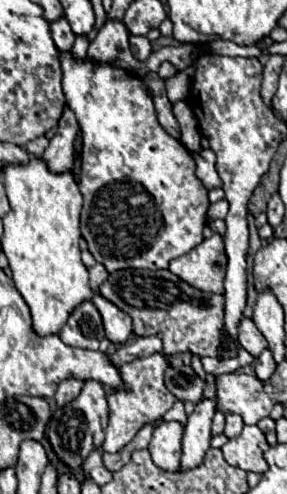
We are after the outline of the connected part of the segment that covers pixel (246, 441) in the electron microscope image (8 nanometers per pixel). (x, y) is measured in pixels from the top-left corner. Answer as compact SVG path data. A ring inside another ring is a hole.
M244 425L242 433L222 447L222 453L230 465L262 475L268 469L264 452L269 448L266 436L256 425Z

